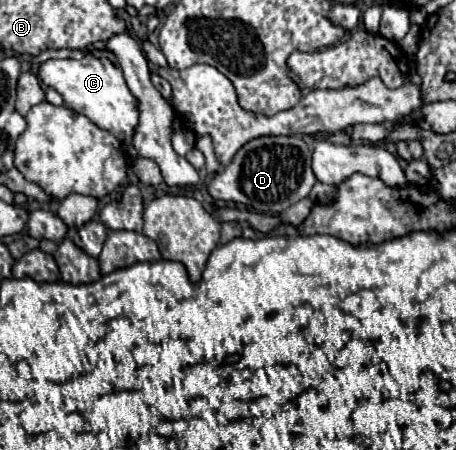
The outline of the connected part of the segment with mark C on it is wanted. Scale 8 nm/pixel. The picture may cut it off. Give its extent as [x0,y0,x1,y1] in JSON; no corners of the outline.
[39,50,139,144]

